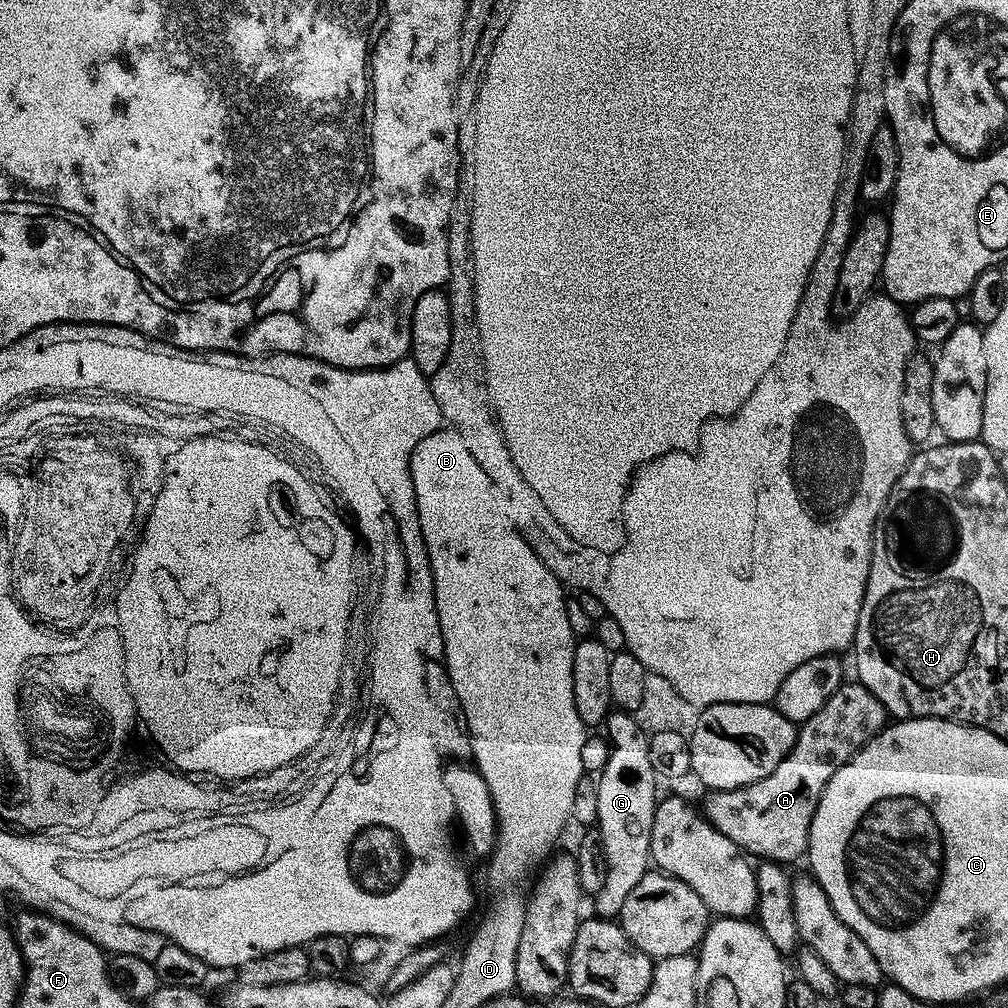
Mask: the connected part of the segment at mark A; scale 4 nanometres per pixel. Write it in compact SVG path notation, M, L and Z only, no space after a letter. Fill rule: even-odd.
M845 682L818 714L799 725L794 750L788 755L786 762L782 762L782 766L778 766L778 770L770 774L770 778L754 782L754 786L742 786L742 790L711 793L707 797L709 800L702 804L704 816L719 832L726 834L730 842L734 842L757 861L781 866L789 866L795 860L803 861L808 855L814 814L818 814L818 806L822 802L826 786L830 786L834 774L838 774L842 766L849 764L889 724L888 711L884 709L882 702L878 702L878 698L874 698L874 694L870 694L870 690L866 690L859 682Z

